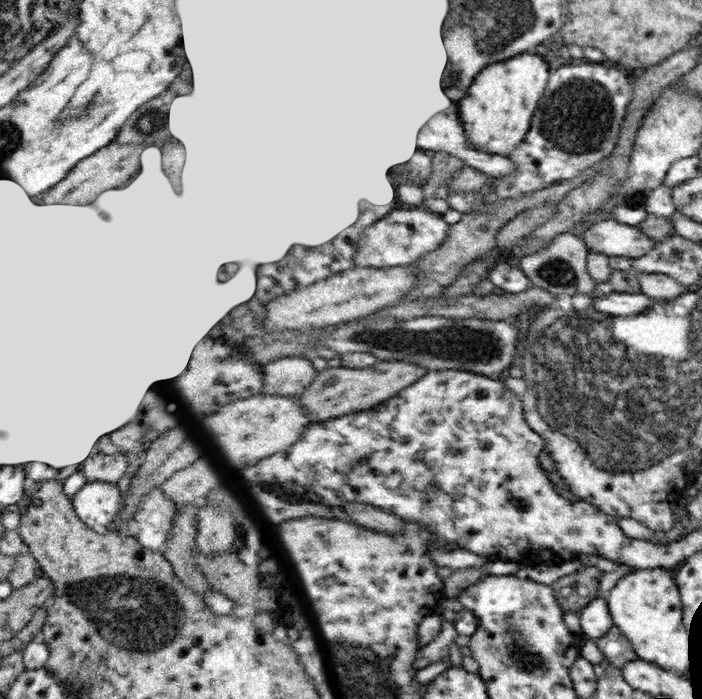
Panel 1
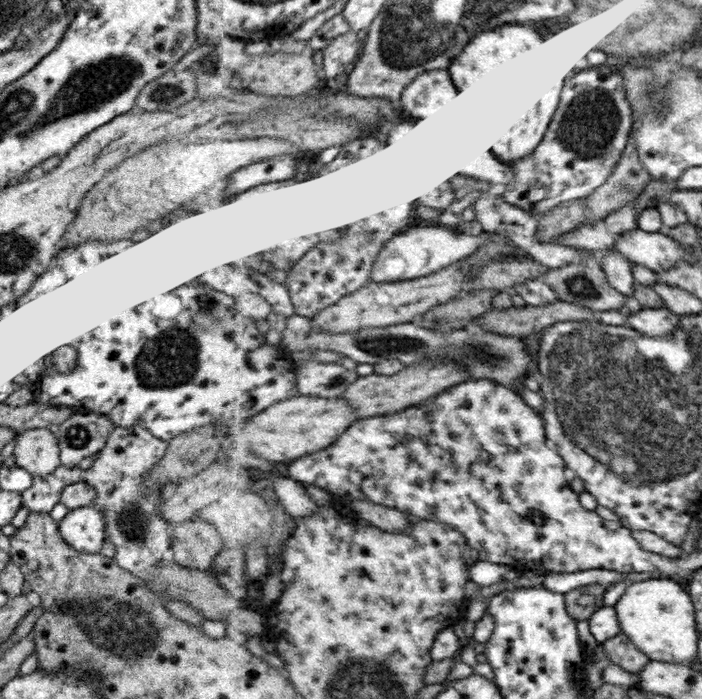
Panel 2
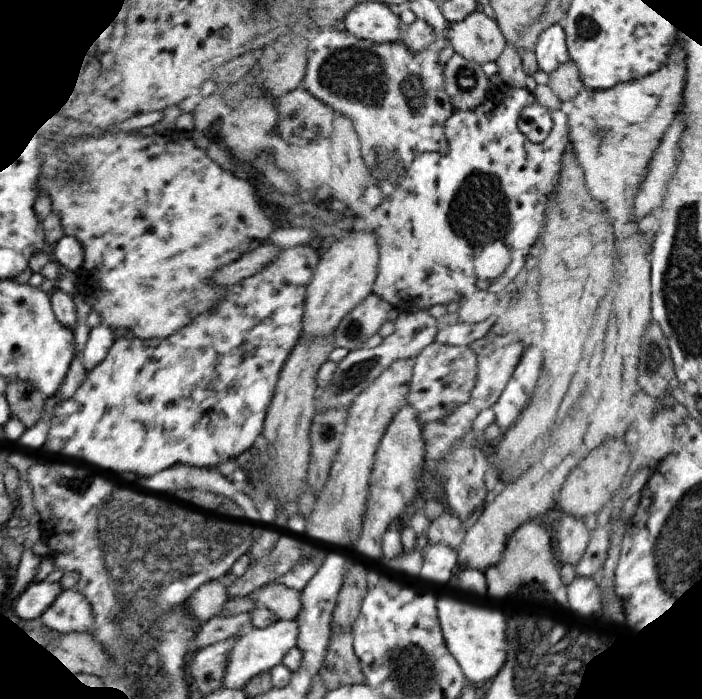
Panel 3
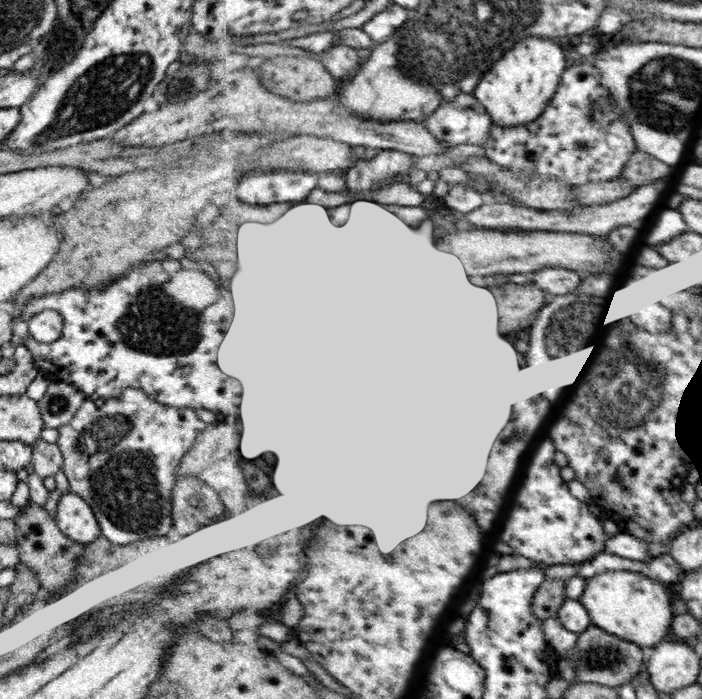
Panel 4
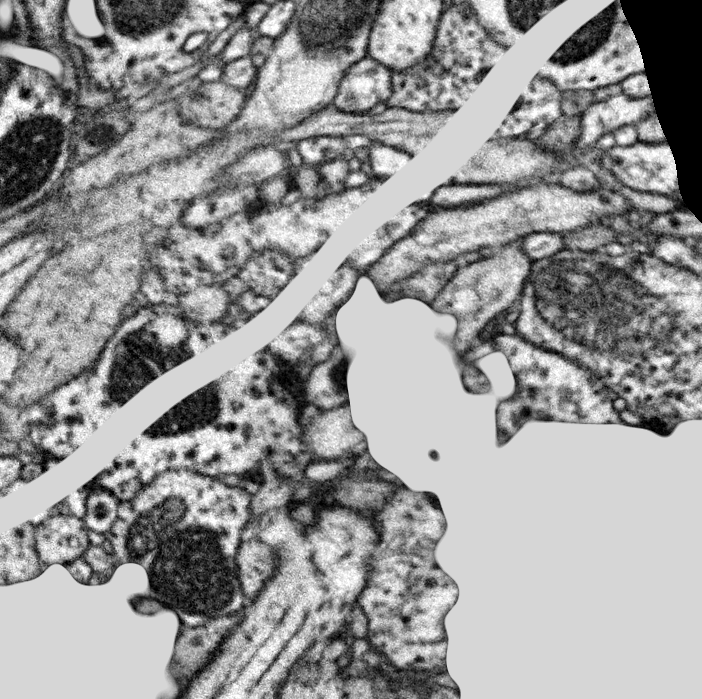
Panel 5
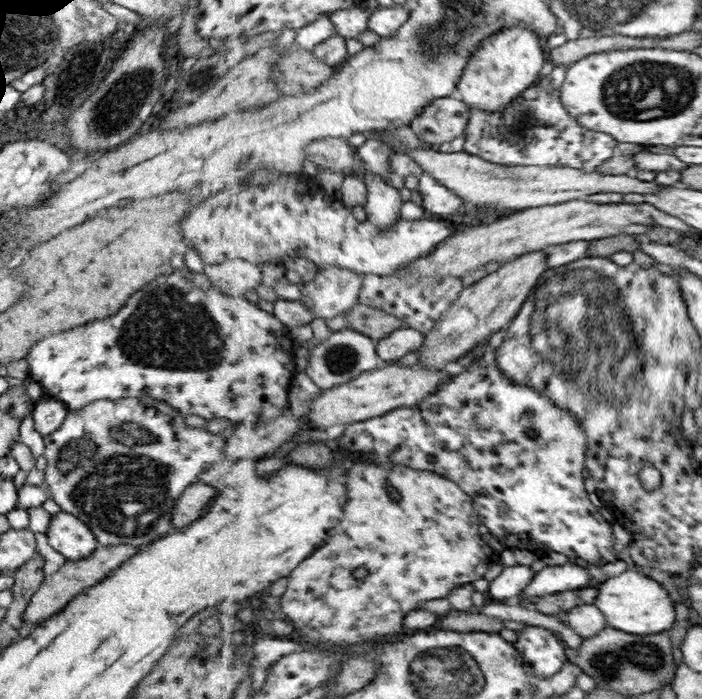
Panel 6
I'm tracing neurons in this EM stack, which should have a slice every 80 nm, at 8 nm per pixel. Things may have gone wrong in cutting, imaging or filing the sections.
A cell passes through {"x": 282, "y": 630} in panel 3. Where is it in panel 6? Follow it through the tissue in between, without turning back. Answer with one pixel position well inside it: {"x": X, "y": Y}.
{"x": 698, "y": 207}

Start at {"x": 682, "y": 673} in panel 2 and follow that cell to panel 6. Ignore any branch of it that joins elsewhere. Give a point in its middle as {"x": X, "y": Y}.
{"x": 701, "y": 648}

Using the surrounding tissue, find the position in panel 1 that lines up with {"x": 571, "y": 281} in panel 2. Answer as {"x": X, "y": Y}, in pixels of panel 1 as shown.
{"x": 551, "y": 270}

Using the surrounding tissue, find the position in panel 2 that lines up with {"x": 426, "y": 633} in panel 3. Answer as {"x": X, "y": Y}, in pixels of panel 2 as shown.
{"x": 557, "y": 135}

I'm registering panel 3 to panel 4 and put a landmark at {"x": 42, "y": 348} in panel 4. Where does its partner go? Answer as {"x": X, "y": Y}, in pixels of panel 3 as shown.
{"x": 520, "y": 103}

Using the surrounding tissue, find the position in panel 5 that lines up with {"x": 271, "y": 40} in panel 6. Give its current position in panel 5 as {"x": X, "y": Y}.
{"x": 173, "y": 86}

